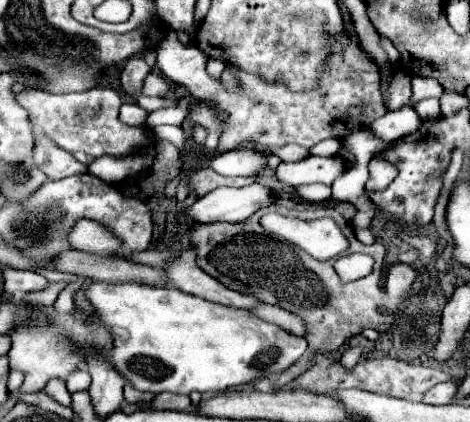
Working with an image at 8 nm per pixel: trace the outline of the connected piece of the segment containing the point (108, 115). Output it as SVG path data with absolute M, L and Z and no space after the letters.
M24 88L16 94L16 102L28 110L34 126L42 128L42 132L62 150L66 152L84 152L90 158L108 156L126 156L136 152L146 140L148 130L134 128L118 120L118 112L122 106L122 98L112 88L92 88L76 94L48 94L38 88Z

